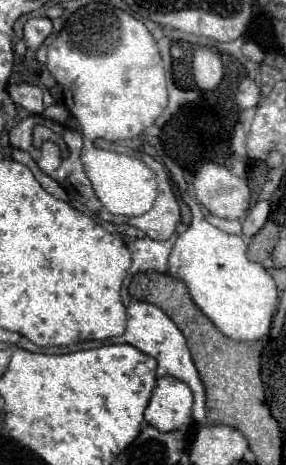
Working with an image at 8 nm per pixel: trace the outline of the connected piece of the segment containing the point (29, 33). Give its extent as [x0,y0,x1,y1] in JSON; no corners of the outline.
[24,16,52,50]

